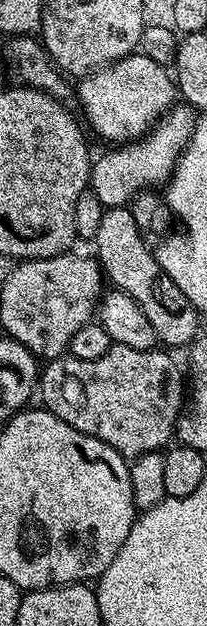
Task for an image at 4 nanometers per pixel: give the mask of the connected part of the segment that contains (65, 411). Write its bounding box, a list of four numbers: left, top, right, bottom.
[39,344,187,460]

